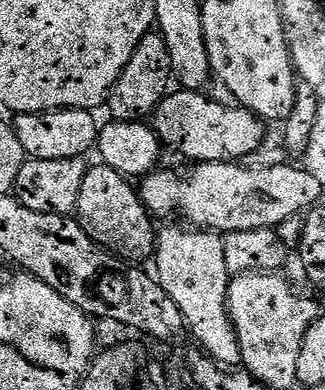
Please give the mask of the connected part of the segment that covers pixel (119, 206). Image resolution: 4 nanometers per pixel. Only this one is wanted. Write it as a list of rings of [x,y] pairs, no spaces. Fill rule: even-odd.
[[[97,165],[87,169],[78,192],[76,218],[83,232],[99,246],[114,252],[146,250],[149,246],[150,250],[156,242],[156,229],[150,223],[152,215],[140,199],[139,191],[130,187],[126,183],[129,181],[111,166]]]

